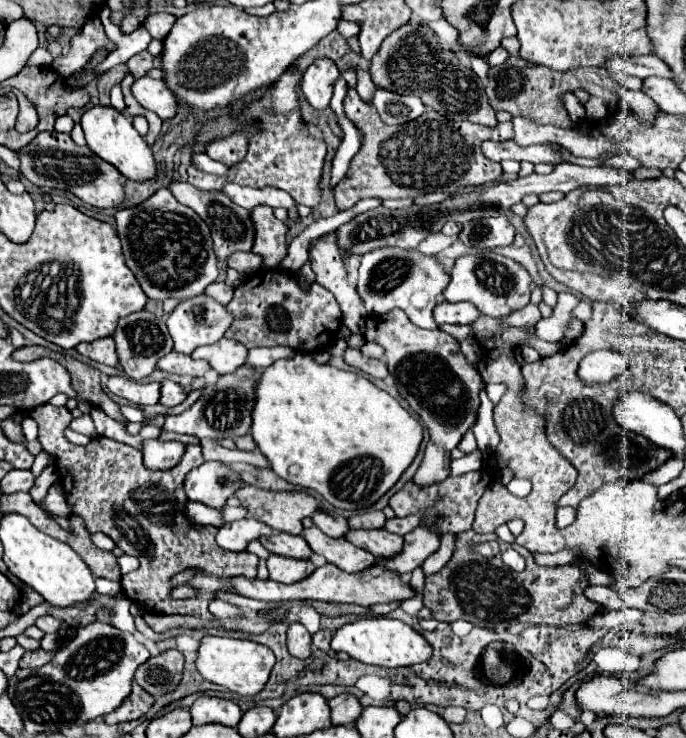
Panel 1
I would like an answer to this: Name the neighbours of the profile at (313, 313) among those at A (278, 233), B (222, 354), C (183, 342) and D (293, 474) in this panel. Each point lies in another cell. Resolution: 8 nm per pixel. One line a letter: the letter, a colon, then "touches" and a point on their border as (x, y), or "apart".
A: touches (272, 268)
B: touches (237, 340)
C: touches (232, 319)
D: touches (302, 351)

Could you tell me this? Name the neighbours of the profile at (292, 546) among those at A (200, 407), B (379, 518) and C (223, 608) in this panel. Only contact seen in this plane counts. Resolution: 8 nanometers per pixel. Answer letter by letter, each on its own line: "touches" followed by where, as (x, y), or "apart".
A: apart
B: apart
C: apart

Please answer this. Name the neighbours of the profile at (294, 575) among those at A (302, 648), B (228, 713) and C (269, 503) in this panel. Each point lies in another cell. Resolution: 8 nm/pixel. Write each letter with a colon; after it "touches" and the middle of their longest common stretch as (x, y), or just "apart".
A: apart
B: apart
C: apart

